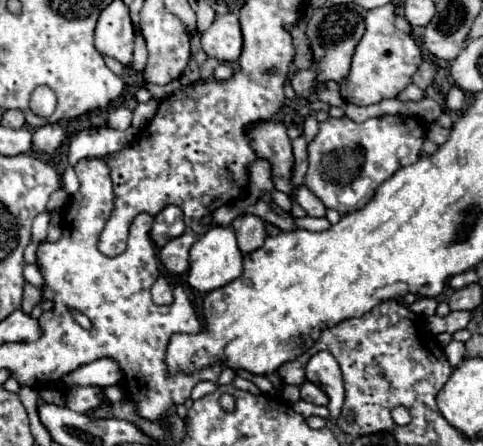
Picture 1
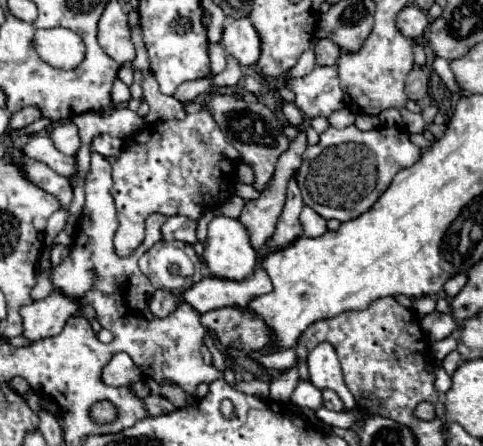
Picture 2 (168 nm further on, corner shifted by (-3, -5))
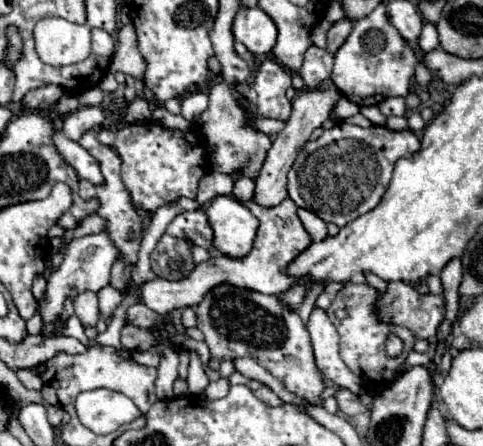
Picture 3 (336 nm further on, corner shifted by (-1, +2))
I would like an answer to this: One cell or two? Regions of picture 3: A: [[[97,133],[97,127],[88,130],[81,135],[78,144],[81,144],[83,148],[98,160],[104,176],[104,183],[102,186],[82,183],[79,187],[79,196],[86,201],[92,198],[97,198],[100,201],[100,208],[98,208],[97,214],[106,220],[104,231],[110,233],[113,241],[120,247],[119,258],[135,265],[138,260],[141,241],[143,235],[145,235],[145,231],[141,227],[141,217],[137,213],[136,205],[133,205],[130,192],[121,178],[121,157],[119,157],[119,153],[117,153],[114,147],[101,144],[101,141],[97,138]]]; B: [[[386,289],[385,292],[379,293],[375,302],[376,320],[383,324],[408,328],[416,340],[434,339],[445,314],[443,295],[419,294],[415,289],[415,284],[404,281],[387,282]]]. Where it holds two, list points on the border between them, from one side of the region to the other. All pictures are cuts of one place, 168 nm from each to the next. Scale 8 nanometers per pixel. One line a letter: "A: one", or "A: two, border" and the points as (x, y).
A: one
B: one

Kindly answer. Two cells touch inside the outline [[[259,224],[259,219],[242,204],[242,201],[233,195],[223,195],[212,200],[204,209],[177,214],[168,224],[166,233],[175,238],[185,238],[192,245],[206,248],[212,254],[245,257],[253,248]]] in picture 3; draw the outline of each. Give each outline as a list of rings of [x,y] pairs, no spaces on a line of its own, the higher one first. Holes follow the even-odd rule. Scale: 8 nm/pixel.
[[[233,195],[215,198],[204,210],[214,232],[213,242],[218,254],[245,257],[253,248],[259,219]]]
[[[204,209],[177,214],[168,224],[166,233],[175,238],[185,238],[192,245],[206,248],[212,254],[218,254],[213,242],[214,232]]]

